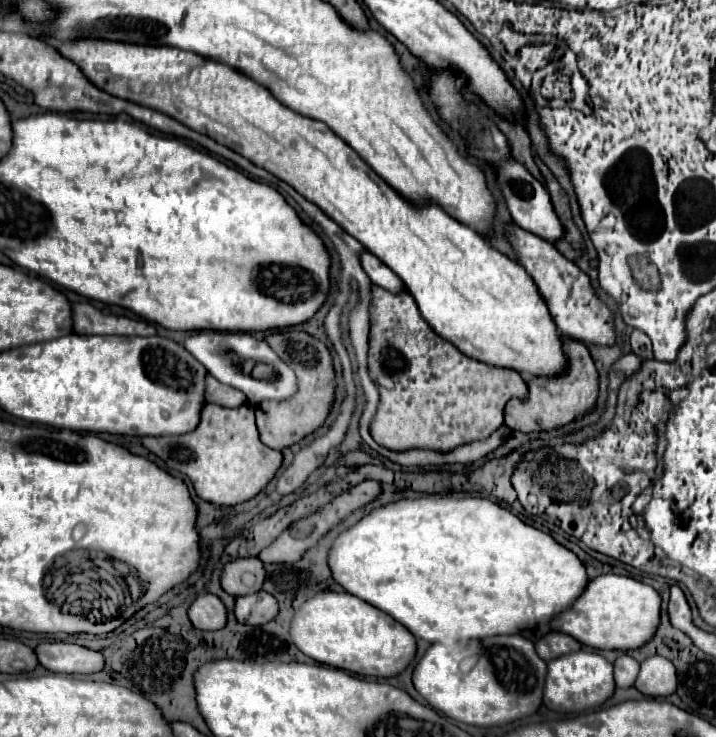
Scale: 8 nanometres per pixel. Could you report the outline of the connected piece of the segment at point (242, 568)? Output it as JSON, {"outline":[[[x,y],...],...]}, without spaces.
{"outline":[[[239,558],[223,568],[221,586],[231,596],[255,594],[263,588],[265,566],[259,558]]]}

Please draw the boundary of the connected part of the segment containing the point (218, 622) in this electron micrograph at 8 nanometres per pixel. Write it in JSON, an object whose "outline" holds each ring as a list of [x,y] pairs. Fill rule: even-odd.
{"outline":[[[205,594],[191,604],[189,618],[197,630],[221,630],[227,624],[227,608],[217,596]]]}

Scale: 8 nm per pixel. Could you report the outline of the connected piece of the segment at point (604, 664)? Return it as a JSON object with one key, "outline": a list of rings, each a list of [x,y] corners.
{"outline":[[[575,652],[575,654],[565,654],[561,658],[555,658],[547,664],[547,680],[545,680],[545,694],[543,694],[543,704],[561,714],[569,712],[583,712],[589,708],[597,708],[605,704],[613,692],[615,692],[615,682],[613,682],[613,664],[607,662],[601,654],[597,652]]]}

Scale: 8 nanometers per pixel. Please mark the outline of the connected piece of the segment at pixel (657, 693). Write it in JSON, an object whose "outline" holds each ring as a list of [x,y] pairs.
{"outline":[[[651,656],[641,664],[635,688],[651,698],[667,698],[677,690],[677,672],[663,656]]]}

